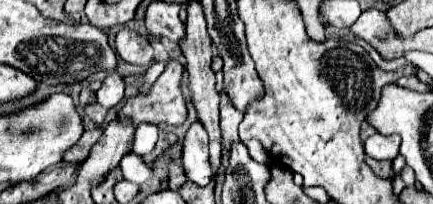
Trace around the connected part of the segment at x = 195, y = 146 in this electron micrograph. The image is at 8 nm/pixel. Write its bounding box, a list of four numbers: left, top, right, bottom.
[182,120,212,186]

